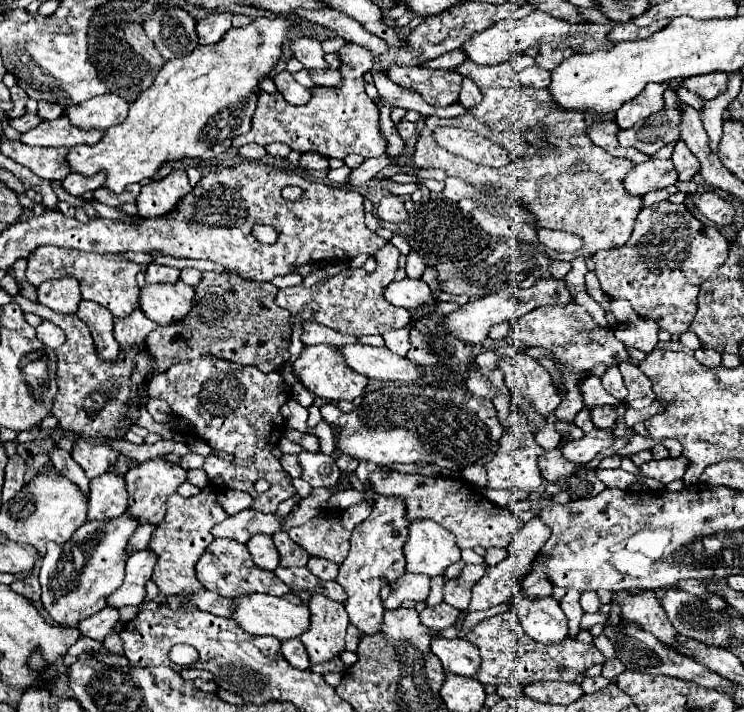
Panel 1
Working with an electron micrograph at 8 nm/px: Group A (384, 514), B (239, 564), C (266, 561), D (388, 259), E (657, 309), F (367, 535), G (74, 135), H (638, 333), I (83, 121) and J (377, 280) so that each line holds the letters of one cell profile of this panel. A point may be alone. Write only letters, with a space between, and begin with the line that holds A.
A F
B
C
D J
E
G
H
I

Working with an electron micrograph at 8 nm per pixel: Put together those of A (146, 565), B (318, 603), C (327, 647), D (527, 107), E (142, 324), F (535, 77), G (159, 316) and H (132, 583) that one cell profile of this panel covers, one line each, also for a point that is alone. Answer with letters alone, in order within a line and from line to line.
A H
B C
D
E
F
G

